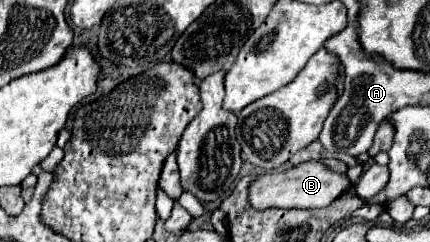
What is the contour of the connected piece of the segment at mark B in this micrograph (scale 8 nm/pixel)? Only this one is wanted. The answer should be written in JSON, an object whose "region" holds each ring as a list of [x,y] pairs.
{"region":[[[302,162],[284,172],[256,174],[248,188],[248,200],[250,200],[250,206],[256,210],[266,210],[272,206],[276,208],[324,208],[334,198],[338,198],[348,186],[350,186],[350,180],[346,176],[328,170],[324,164]]]}

